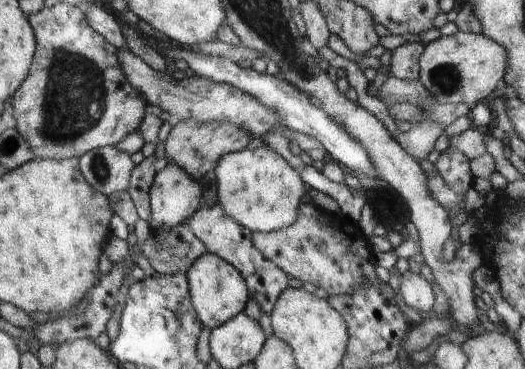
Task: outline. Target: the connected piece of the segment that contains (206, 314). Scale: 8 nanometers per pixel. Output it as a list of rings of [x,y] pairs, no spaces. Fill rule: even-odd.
[[[207,250],[194,261],[185,275],[189,279],[189,293],[194,308],[204,327],[214,329],[243,312],[249,300],[249,287],[237,267],[226,259]]]

